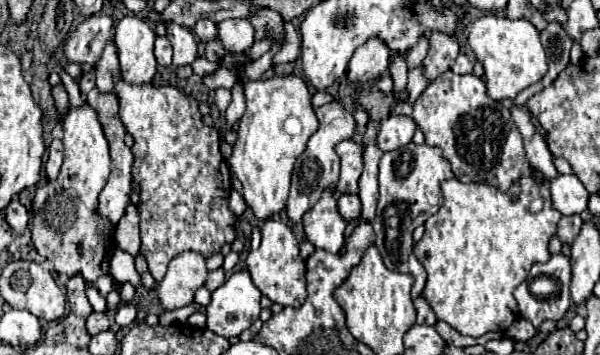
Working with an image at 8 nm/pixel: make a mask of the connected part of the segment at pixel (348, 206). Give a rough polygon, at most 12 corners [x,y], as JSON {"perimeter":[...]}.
{"perimeter":[[340,195],[338,209],[346,221],[362,213],[358,195]]}

